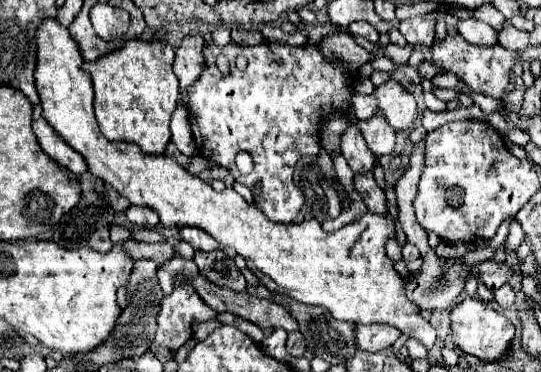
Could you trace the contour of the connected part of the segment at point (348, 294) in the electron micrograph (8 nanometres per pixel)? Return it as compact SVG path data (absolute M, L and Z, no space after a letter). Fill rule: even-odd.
M43 19L37 27L35 87L43 117L69 147L83 155L89 173L117 189L131 205L147 205L157 211L163 227L193 225L207 231L219 245L233 247L273 293L287 295L301 303L321 305L341 321L389 323L425 347L435 343L437 331L419 315L419 307L405 299L403 281L385 253L385 241L397 239L395 219L389 213L365 213L361 219L331 233L323 231L315 217L301 223L269 221L255 203L247 203L235 189L215 191L167 155L143 155L137 145L107 141L95 121L93 83L83 69L81 49L67 27L57 19ZM351 225L367 225L369 241L361 243L359 235L351 243Z

